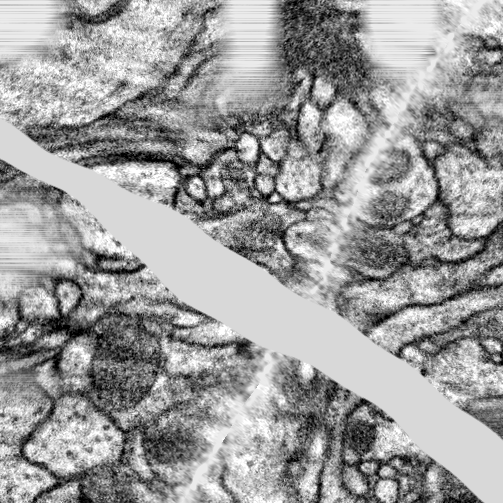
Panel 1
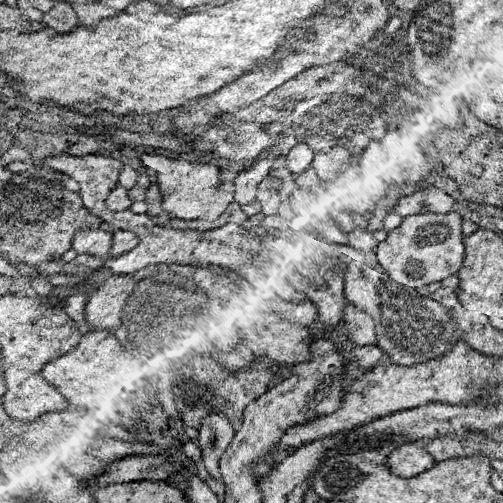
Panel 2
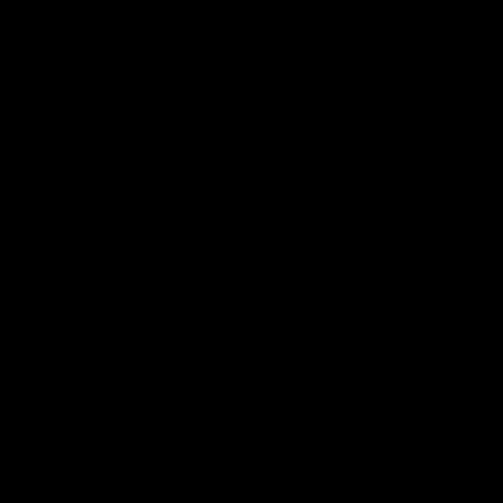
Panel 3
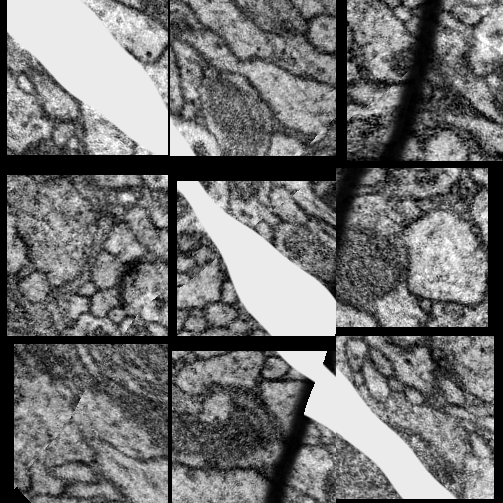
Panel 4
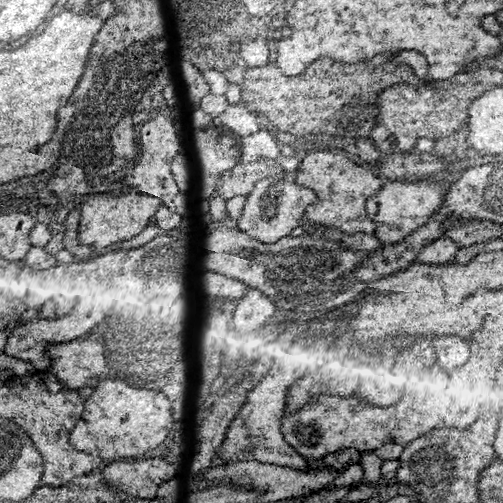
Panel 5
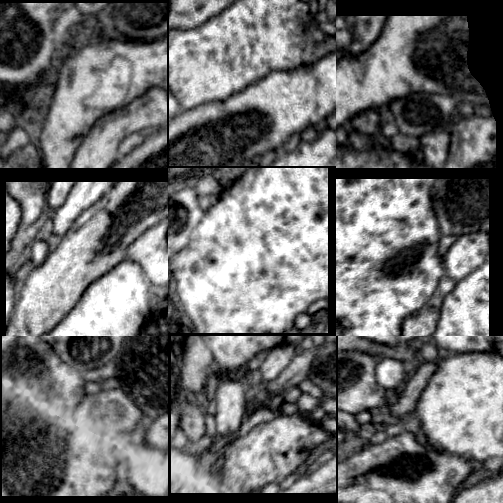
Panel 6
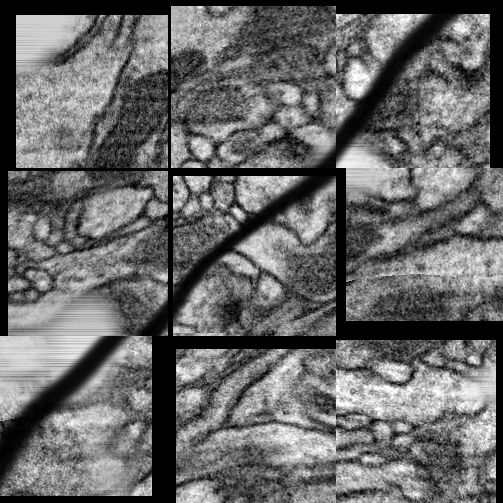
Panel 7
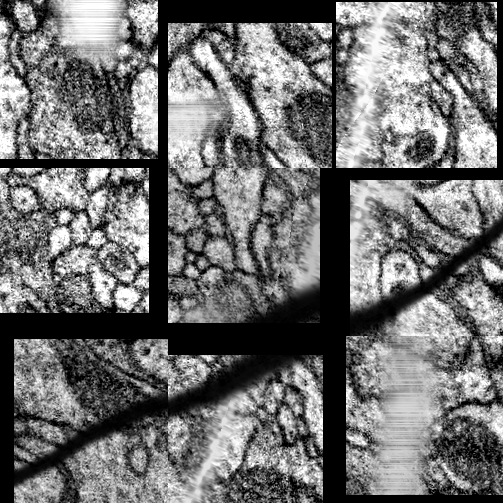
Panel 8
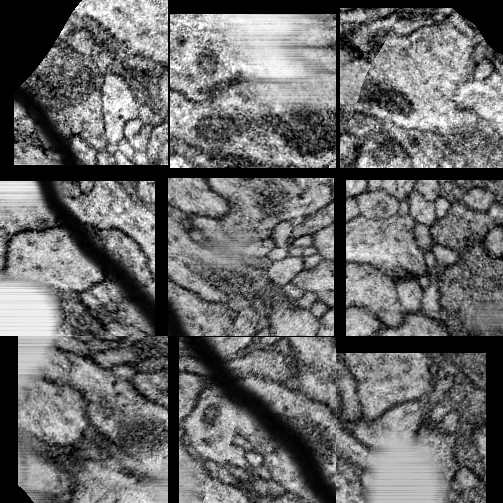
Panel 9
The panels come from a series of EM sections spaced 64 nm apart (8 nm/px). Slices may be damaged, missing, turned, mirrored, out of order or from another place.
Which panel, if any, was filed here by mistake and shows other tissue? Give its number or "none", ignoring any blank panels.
6

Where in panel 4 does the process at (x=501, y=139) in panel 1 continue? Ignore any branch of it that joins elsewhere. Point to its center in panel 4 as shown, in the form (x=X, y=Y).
(x=60, y=104)

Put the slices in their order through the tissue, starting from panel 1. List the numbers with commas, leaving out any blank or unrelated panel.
1, 2, 4, 5, 7, 8, 9

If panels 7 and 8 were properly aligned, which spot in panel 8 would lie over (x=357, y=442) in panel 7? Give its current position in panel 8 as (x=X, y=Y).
(x=465, y=93)

